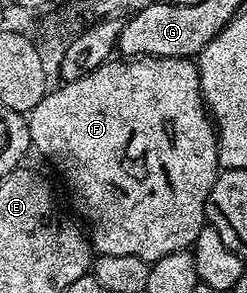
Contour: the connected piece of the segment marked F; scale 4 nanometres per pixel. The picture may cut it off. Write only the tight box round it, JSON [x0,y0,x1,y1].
[27,58,219,264]

